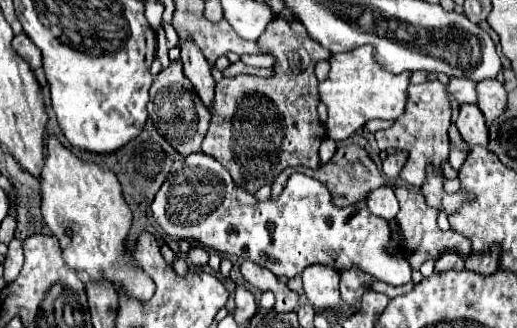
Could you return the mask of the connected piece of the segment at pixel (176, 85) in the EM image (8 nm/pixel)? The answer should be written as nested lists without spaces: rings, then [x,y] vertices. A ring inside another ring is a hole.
[[[181,60],[171,62],[165,70],[157,74],[151,86],[151,100],[147,104],[147,112],[153,120],[155,126],[159,126],[159,134],[167,138],[167,142],[183,156],[199,152],[201,150],[201,140],[209,128],[211,114],[207,106],[203,106],[203,100],[199,94],[195,94],[193,86],[187,82],[187,76],[183,74],[183,64]]]

